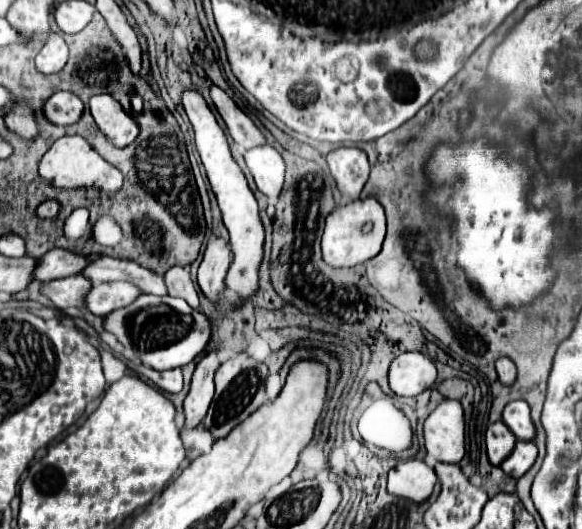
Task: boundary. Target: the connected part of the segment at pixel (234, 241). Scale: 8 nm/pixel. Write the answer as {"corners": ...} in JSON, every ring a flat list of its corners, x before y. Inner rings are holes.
{"corners":[[198,89,182,91,182,105,184,105,184,111,186,111,192,127,194,127,196,147,198,147,200,159,206,167,212,191,218,197,224,225,230,233,230,247,234,253,234,261,228,269,224,283,228,289,232,289,236,293,238,305,242,305,246,299,250,299,258,291,258,269,260,269,260,263,264,257,264,225,262,225,262,219,258,213,258,203,254,199,254,193,248,187,248,181,246,181,242,169,232,159,226,135,224,135,222,127,218,125,214,113,210,111,208,103,204,101,202,93]]}

